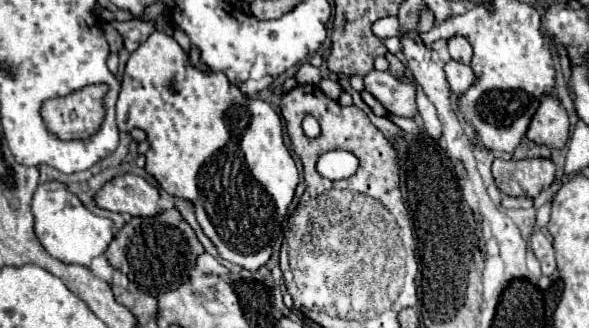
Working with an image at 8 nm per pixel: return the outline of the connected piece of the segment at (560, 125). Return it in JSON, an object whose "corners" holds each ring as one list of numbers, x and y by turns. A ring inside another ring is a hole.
{"corners":[[544,93,536,113,532,115,526,137,550,149,562,149,568,143,568,129,568,113,560,99,552,93]]}

